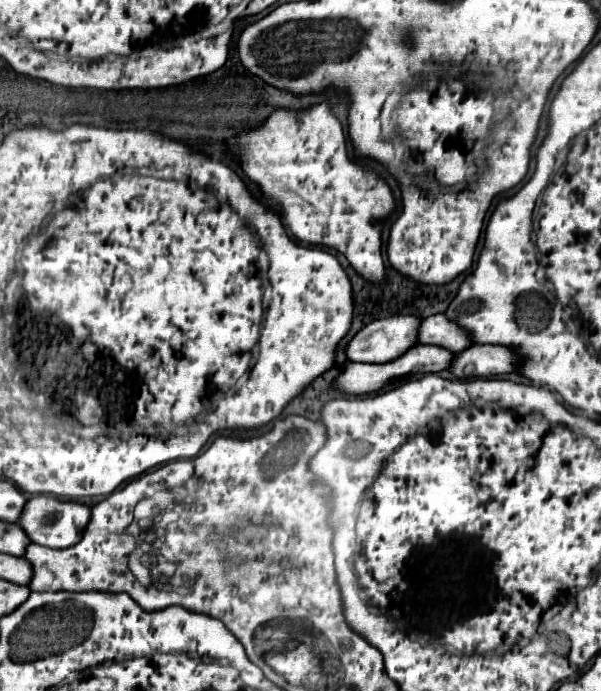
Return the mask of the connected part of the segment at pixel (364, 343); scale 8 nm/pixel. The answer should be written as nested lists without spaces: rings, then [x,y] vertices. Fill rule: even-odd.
[[[392,315],[384,319],[376,319],[370,325],[366,325],[346,347],[346,355],[350,361],[360,363],[388,363],[400,357],[404,351],[414,347],[418,343],[418,325],[422,323],[422,317],[414,315]]]

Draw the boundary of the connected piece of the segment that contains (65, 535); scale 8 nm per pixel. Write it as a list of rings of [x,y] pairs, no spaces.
[[[40,495],[40,497],[28,499],[22,519],[20,519],[20,527],[38,545],[54,547],[54,549],[68,549],[70,545],[76,545],[82,539],[82,533],[84,533],[88,521],[90,521],[90,507],[88,505]]]

